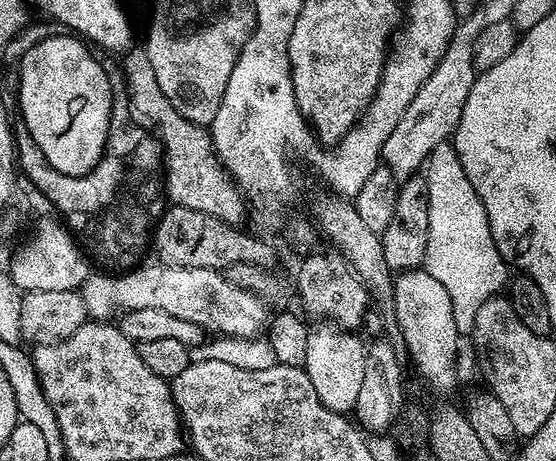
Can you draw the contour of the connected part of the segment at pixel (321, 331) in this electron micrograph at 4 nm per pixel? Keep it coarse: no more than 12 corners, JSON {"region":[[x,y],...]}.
{"region":[[331,321],[308,327],[303,368],[331,411],[352,413],[366,343]]}

